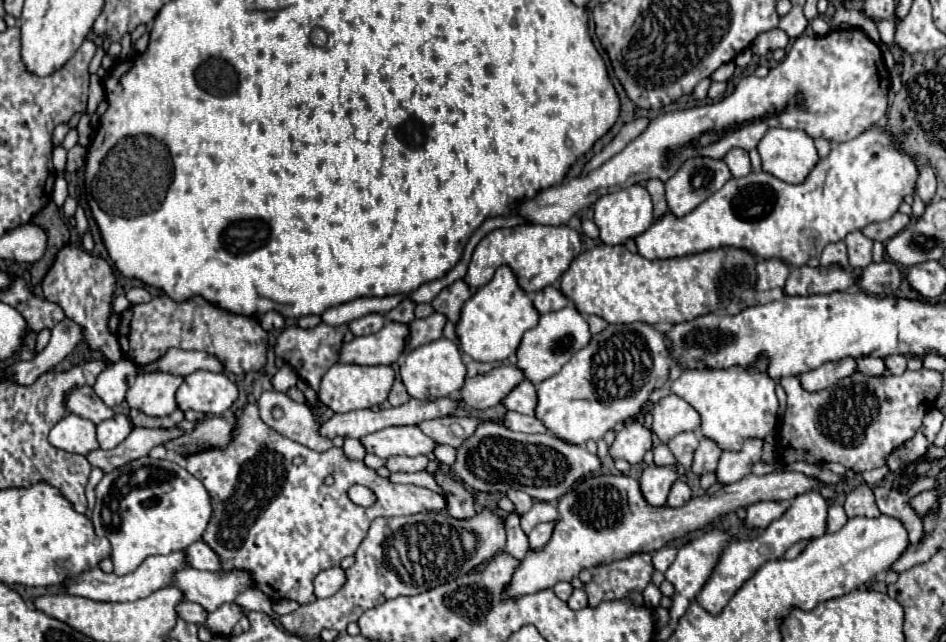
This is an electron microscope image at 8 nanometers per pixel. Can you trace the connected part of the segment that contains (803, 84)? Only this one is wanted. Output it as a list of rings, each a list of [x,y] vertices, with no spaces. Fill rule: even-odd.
[[[861,28],[831,30],[825,36],[799,36],[789,54],[773,66],[765,78],[743,76],[735,90],[715,104],[657,116],[641,136],[597,170],[545,188],[531,200],[521,200],[515,204],[513,212],[531,224],[567,224],[571,216],[591,206],[603,194],[643,184],[649,178],[667,182],[677,168],[693,156],[721,160],[735,146],[751,150],[759,144],[763,134],[775,126],[805,130],[811,138],[825,138],[833,144],[847,142],[885,116],[889,88],[891,76],[883,62],[883,54]]]

